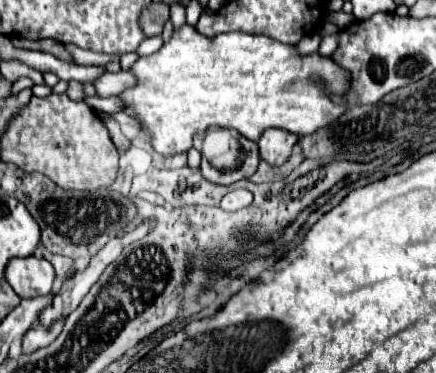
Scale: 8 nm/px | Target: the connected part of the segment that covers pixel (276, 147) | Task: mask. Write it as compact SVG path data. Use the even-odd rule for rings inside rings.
M266 130L258 140L260 158L272 166L282 166L290 158L296 142L298 142L296 134L284 130Z

